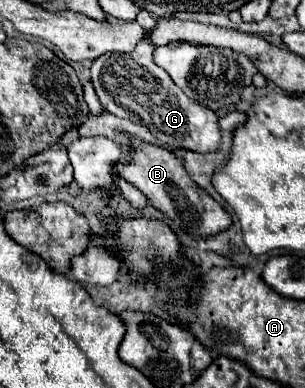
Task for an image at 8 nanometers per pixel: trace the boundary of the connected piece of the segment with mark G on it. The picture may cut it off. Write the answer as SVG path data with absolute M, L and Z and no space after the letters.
M140 41L124 59L110 59L110 53L98 57L92 63L92 85L100 103L116 117L148 127L148 131L168 147L184 147L200 153L216 149L220 143L218 117L208 107L188 99L174 81L168 79L166 71L154 65L152 51L154 47L148 41Z

